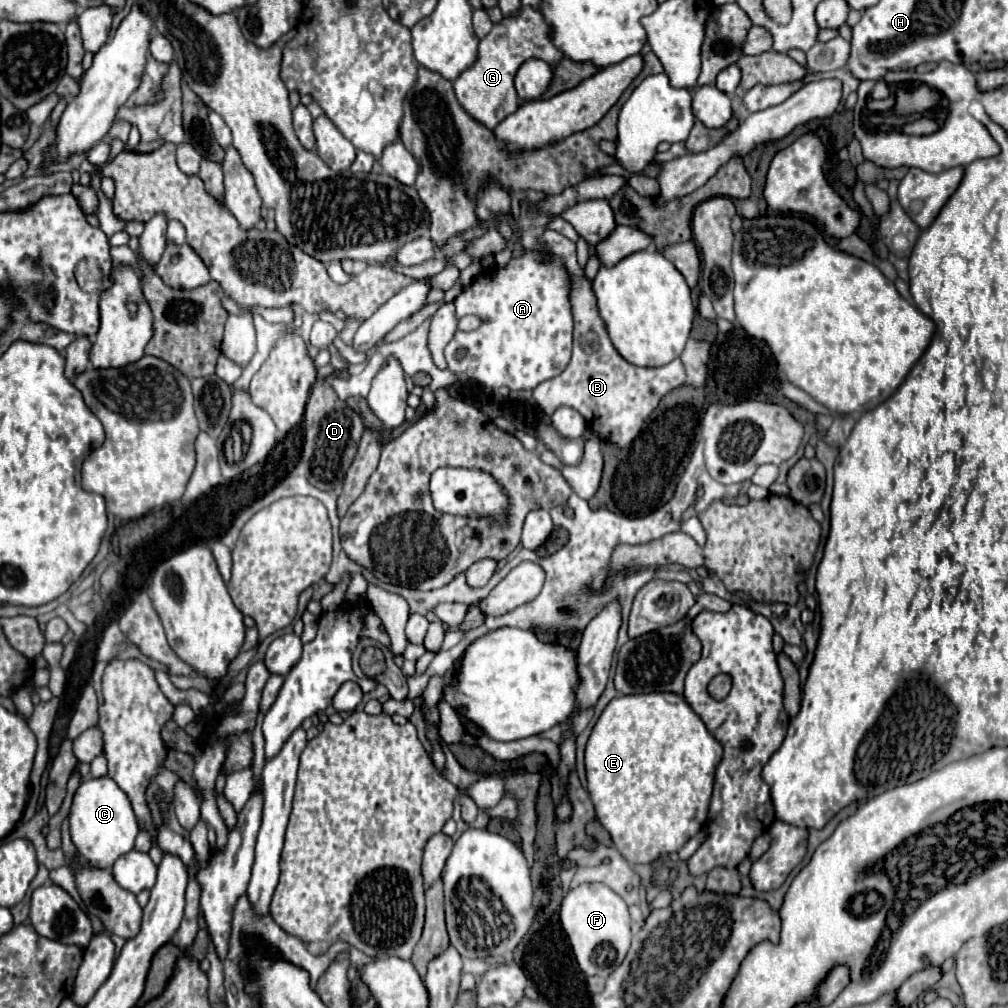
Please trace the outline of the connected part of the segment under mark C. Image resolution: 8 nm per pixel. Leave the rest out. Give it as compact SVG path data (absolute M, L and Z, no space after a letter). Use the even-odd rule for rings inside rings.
M82 778L70 808L70 834L72 842L92 866L112 868L118 856L130 852L134 848L134 840L138 834L138 820L134 816L132 804L128 796L120 790L120 786L108 778Z

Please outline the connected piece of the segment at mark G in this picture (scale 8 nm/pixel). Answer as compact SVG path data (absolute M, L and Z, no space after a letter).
M522 6L518 16L504 18L500 24L492 26L488 36L480 40L476 64L454 80L454 92L460 106L476 122L494 130L494 126L498 126L508 114L516 112L518 96L514 88L514 74L530 58L544 60L554 70L564 56L560 56L560 50L552 44L552 40L548 40L548 24L544 24L544 16L530 6Z

